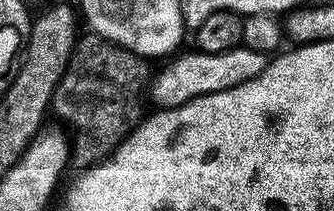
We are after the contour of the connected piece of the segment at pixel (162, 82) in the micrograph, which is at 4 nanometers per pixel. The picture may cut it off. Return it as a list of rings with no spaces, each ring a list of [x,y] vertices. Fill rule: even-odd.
[[[245,47],[233,49],[227,53],[204,53],[193,51],[187,57],[178,55],[169,62],[170,65],[152,83],[154,101],[159,110],[178,109],[182,105],[192,103],[204,95],[216,95],[220,91],[235,89],[257,79],[266,70],[268,57],[265,53],[257,53]]]

